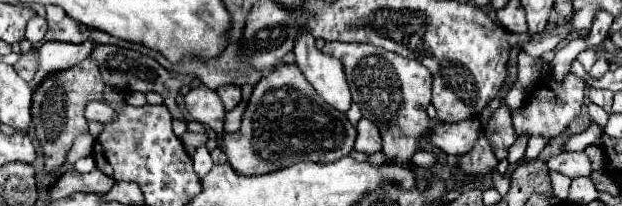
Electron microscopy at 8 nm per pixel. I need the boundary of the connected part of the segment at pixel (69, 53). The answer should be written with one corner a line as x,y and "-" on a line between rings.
87,40
81,44
71,44
71,42
43,42
39,48
39,72
35,74
35,80
31,82
37,86
43,76
51,72
59,72
63,68
77,66
83,62
93,50
95,50
95,40

